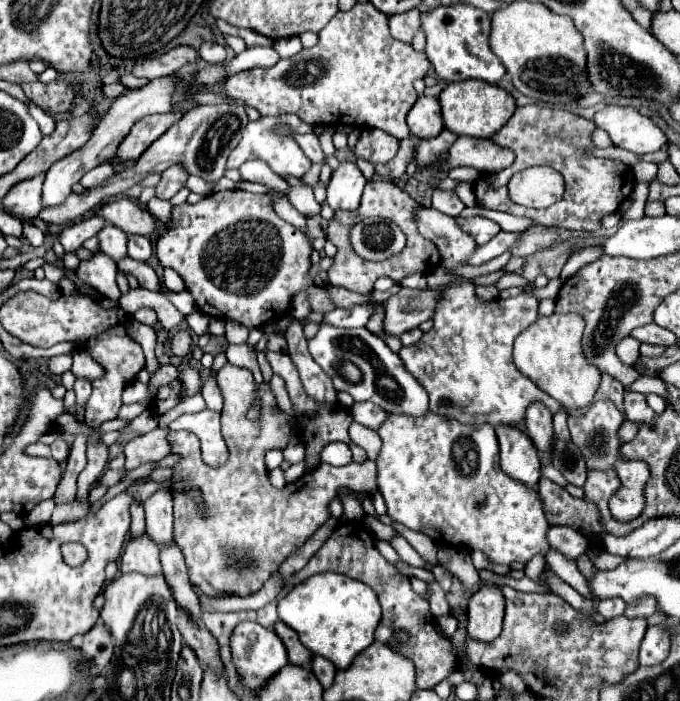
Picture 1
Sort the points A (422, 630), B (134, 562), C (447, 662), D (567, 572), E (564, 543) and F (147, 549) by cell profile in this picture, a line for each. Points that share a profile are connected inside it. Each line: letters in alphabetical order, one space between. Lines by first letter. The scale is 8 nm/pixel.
A C
B F
D
E

